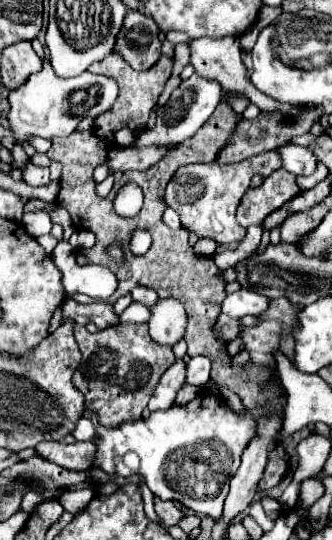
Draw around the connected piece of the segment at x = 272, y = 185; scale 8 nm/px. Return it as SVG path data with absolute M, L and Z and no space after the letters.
M285 169L273 171L261 187L253 189L249 187L243 195L239 209L236 212L236 219L239 219L241 227L249 227L253 223L259 223L259 215L265 215L265 211L279 209L285 201L295 197L301 189L295 183L295 175L291 175Z

